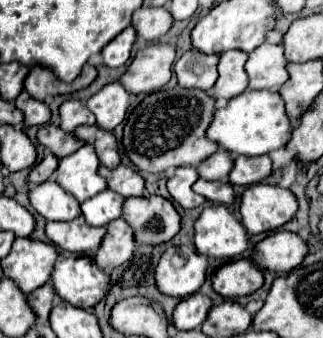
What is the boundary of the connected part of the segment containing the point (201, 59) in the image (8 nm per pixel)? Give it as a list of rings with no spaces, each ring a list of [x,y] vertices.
[[[188,50],[176,62],[174,70],[178,76],[178,84],[182,88],[198,88],[210,90],[218,78],[218,56],[216,54],[202,54],[198,50]]]

